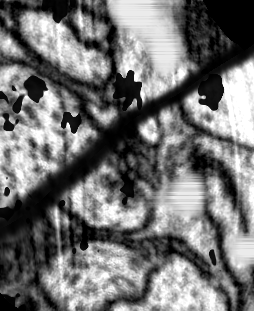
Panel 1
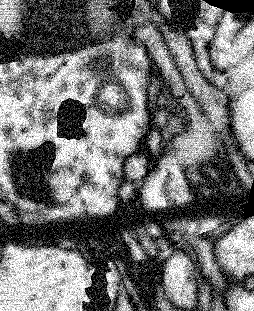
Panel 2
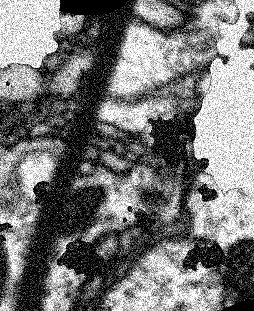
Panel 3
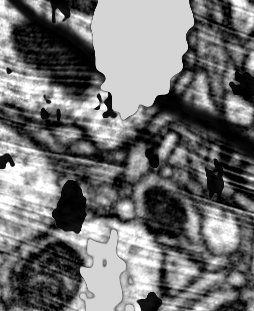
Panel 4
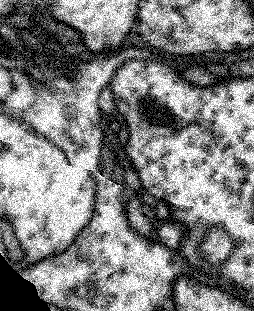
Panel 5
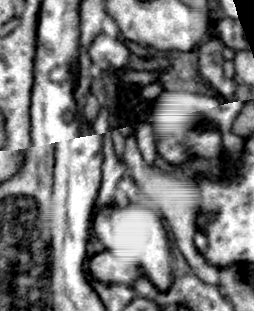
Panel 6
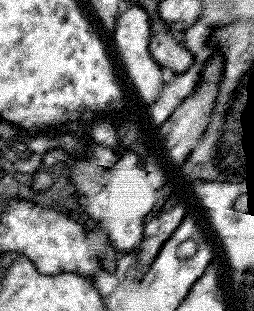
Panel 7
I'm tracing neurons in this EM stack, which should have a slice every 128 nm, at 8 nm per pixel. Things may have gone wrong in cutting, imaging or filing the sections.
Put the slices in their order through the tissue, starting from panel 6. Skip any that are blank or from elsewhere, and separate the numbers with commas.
6, 7, 1, 5, 3, 2, 4

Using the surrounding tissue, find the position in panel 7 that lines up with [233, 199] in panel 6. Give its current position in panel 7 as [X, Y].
[74, 62]

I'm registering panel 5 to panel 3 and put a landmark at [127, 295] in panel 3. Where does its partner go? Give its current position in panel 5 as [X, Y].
[224, 43]

